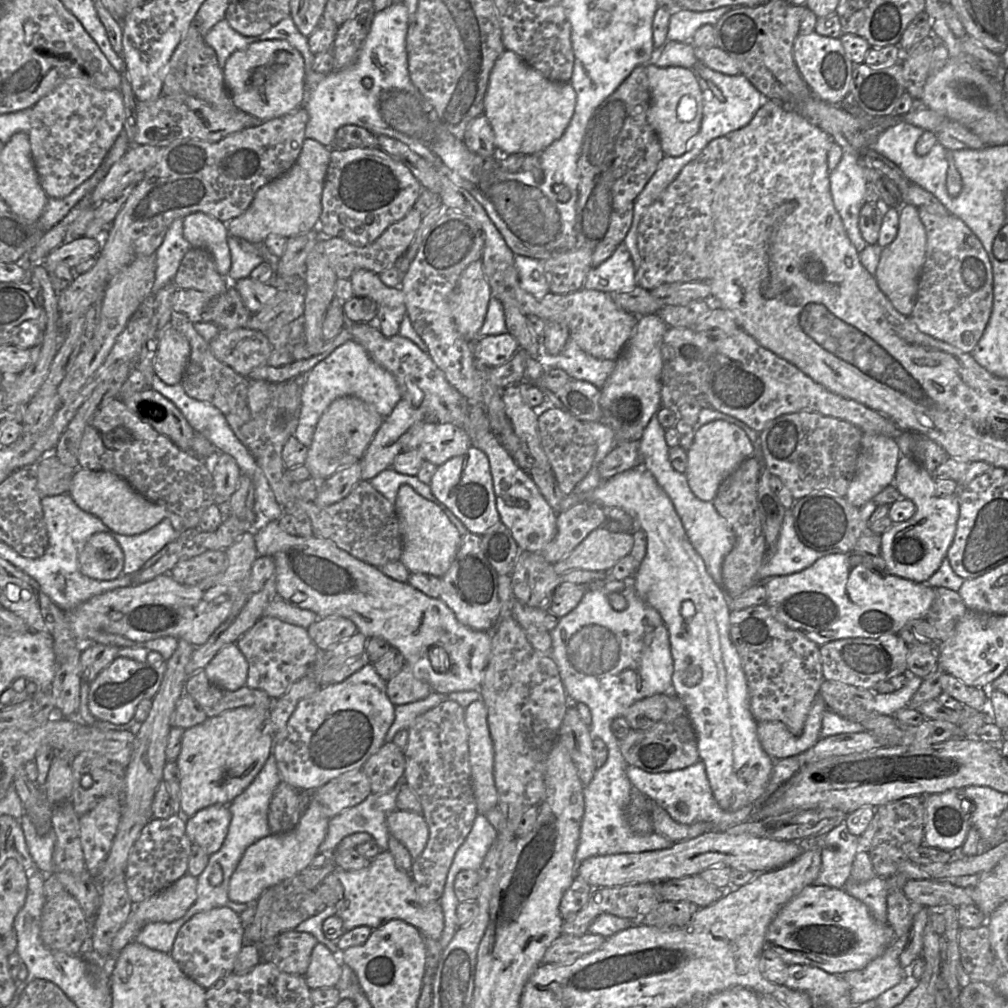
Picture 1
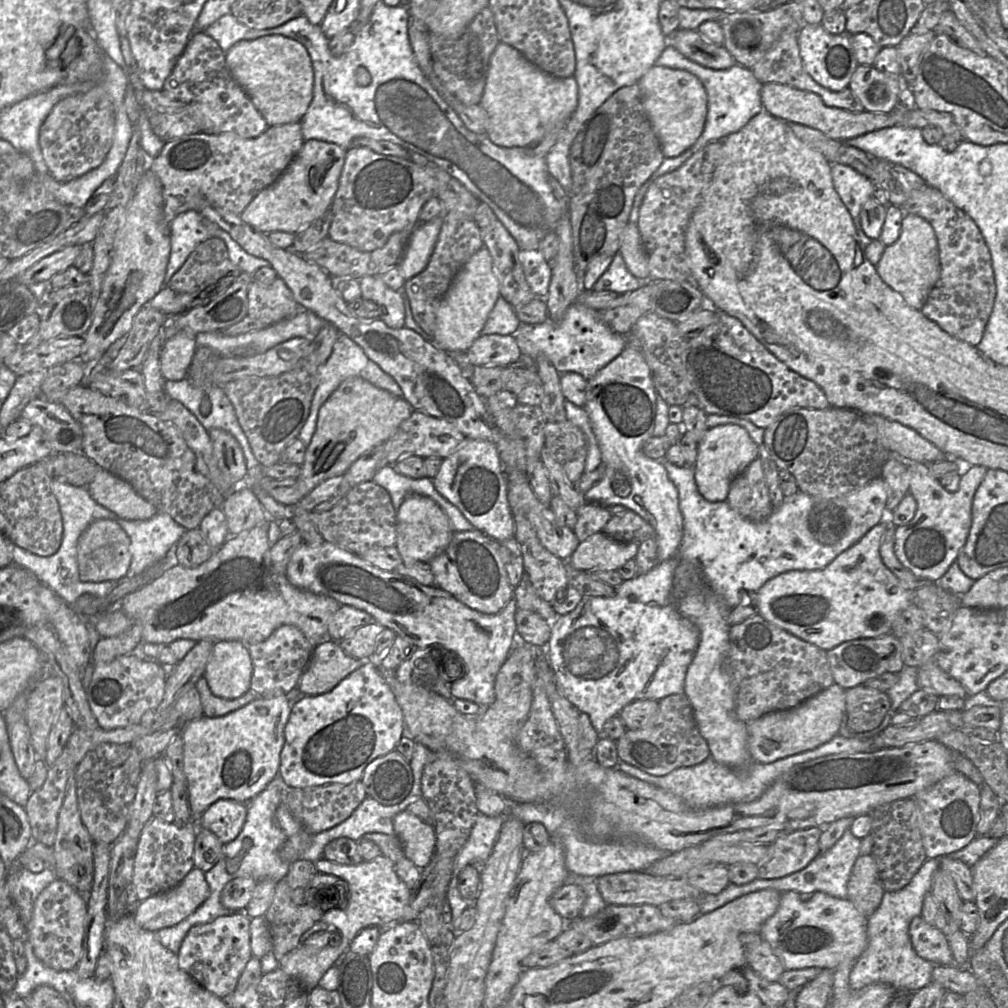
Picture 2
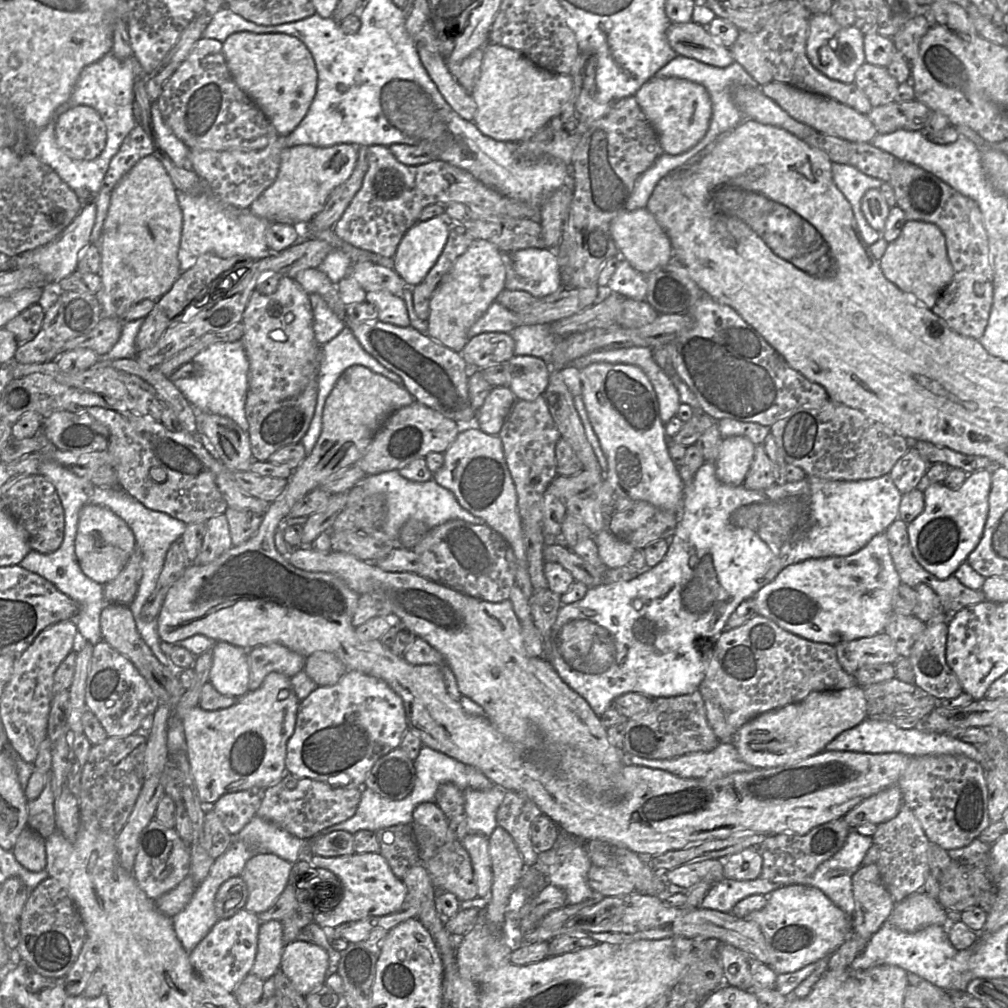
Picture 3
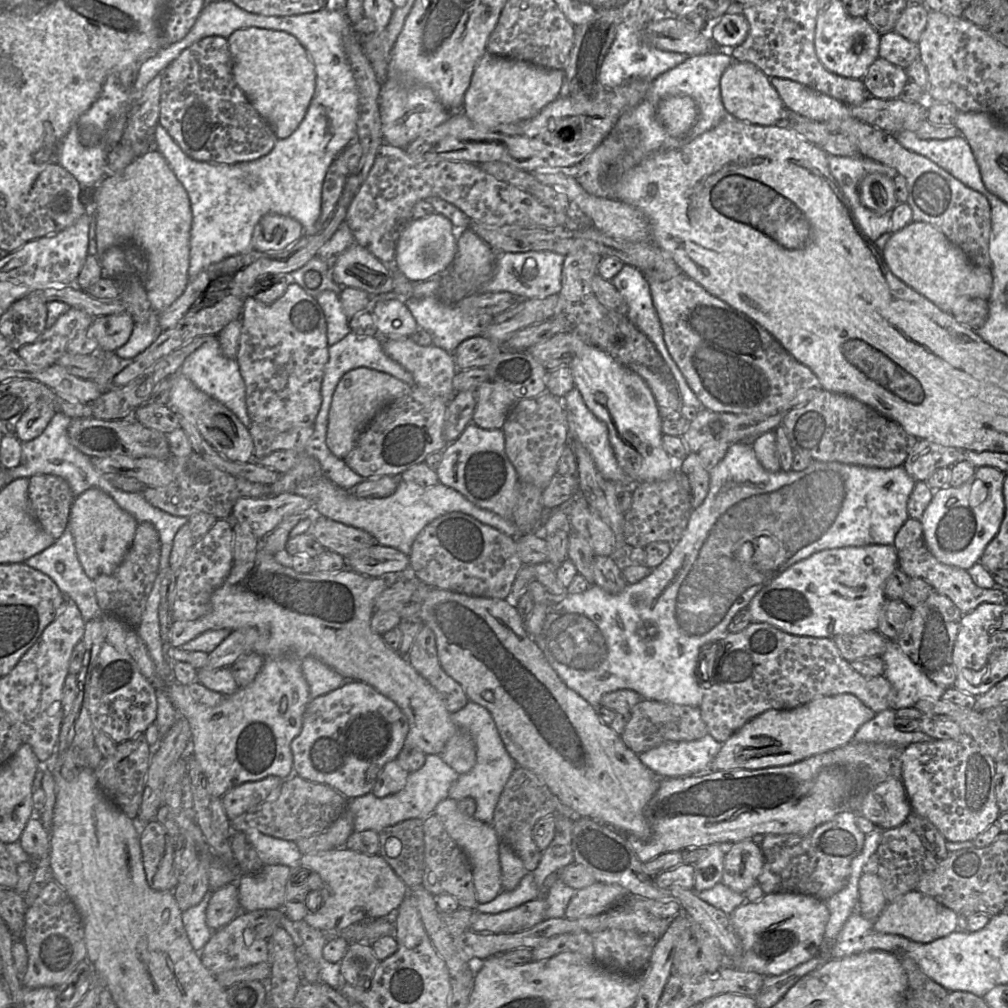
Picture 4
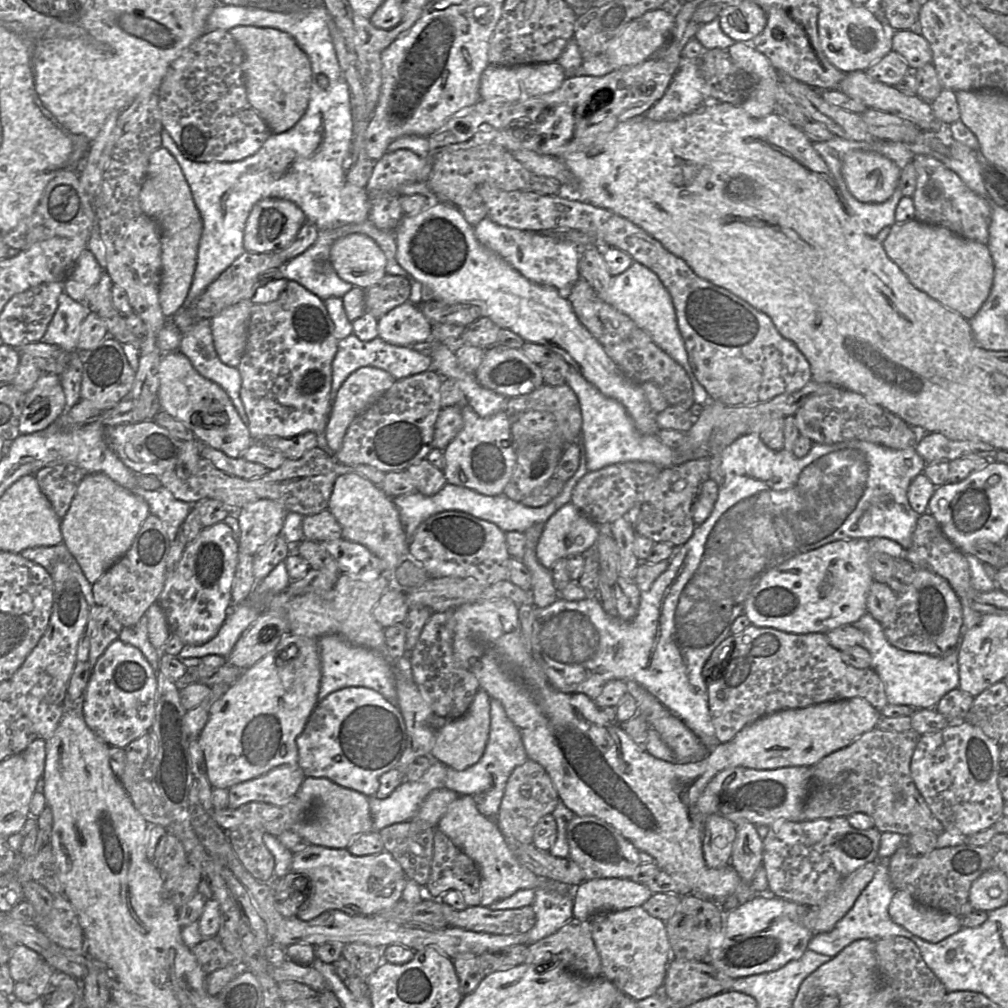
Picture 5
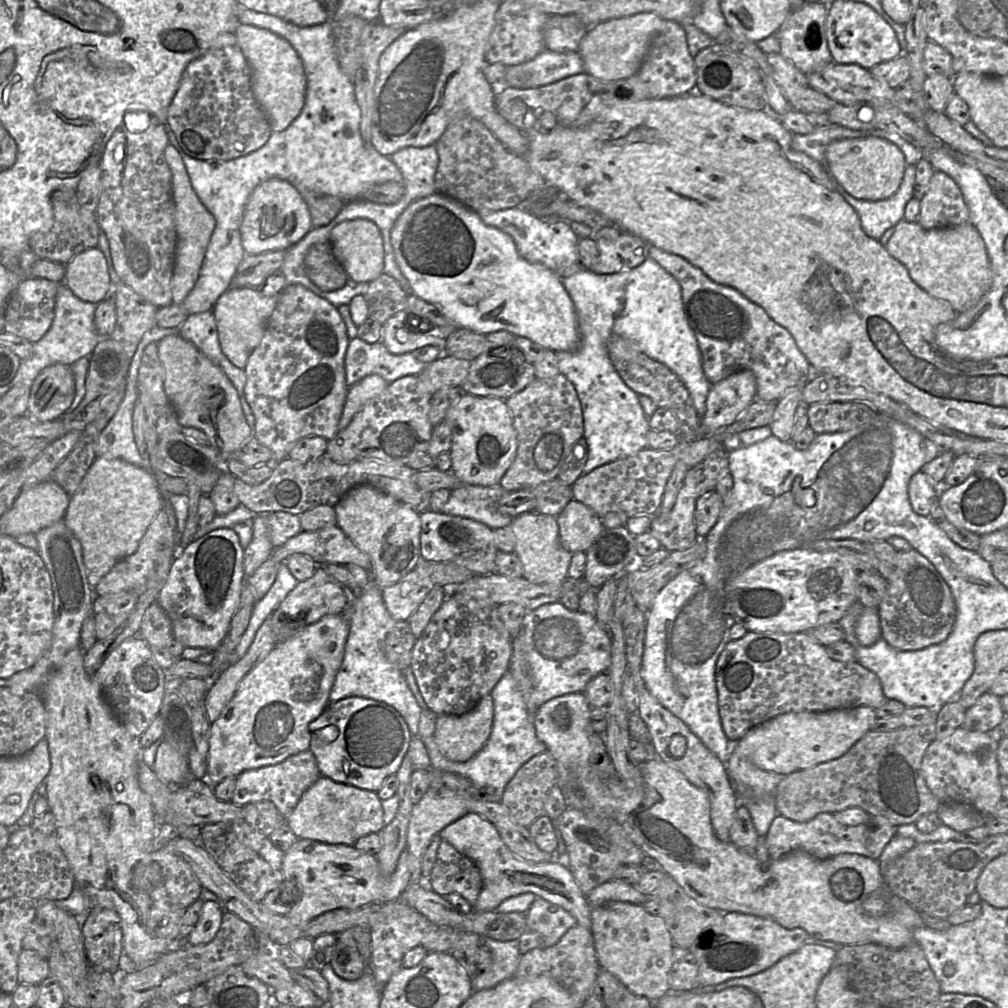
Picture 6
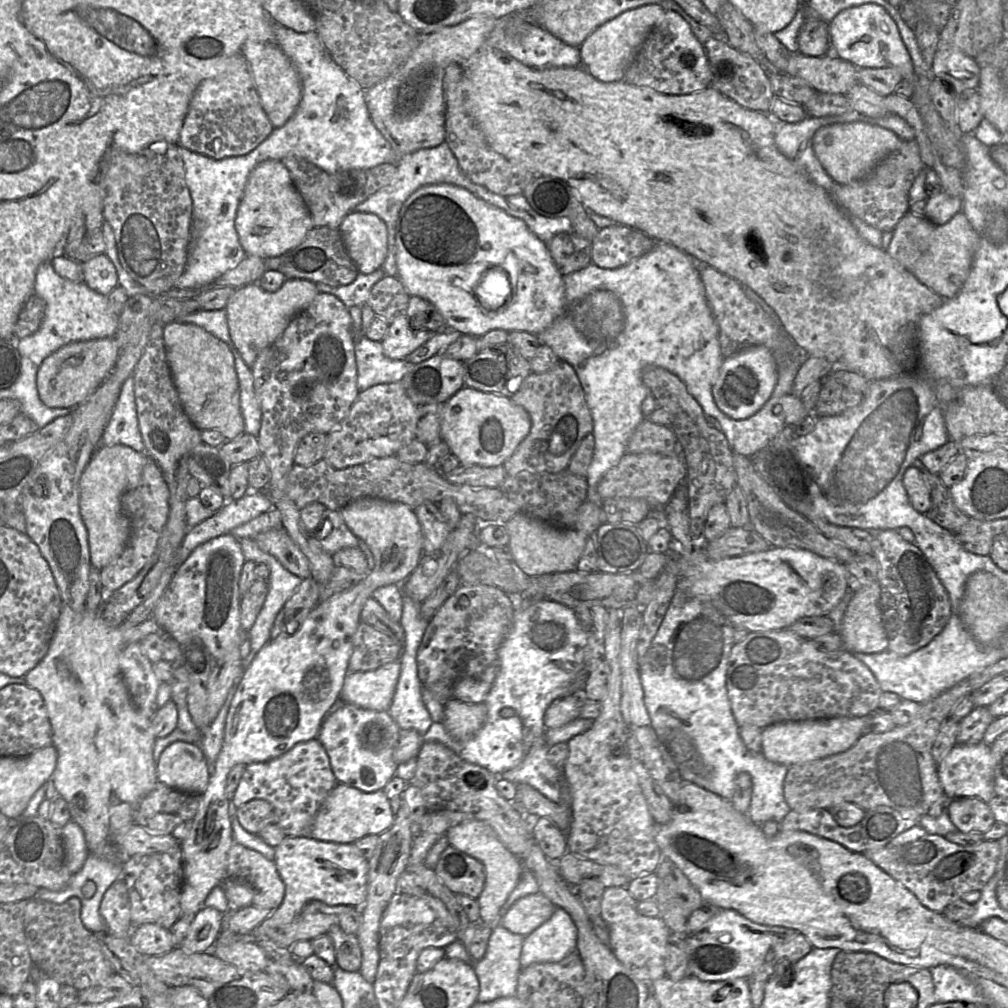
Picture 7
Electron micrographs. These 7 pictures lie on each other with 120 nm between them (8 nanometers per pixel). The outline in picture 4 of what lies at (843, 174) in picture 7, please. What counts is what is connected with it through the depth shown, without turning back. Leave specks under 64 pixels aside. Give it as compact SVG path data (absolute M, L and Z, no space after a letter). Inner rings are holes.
M868 174L859 183L859 196L864 207L884 215L897 204L892 179L878 174Z

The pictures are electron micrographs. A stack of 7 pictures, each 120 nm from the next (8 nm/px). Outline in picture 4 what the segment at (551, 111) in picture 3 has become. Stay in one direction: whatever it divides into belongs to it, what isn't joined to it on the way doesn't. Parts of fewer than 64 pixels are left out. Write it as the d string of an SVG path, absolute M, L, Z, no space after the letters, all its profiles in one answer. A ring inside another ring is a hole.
M487 51L475 67L461 110L476 124L490 128L527 120L559 97L564 76L563 69L544 68Z

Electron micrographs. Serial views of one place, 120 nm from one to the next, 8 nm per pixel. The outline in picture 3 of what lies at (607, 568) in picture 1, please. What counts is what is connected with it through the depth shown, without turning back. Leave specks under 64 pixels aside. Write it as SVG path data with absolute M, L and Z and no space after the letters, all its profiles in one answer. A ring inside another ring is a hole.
M607 529L592 537L597 545L600 559L608 568L626 566L637 550L630 544L617 539Z

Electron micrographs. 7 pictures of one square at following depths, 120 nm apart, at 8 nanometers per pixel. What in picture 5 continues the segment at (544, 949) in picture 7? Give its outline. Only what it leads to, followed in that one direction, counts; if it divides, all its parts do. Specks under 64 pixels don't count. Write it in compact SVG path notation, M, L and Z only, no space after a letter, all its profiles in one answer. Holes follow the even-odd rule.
M537 888L532 907L536 922L527 932L527 945L555 933L573 919L573 894Z

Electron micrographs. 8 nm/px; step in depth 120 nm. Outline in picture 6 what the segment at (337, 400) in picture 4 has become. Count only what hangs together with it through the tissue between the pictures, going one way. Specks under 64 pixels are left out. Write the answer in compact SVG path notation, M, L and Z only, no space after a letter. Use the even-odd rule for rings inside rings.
M378 374L367 375L348 388L338 430L344 429L356 412L371 398L380 394L389 383Z

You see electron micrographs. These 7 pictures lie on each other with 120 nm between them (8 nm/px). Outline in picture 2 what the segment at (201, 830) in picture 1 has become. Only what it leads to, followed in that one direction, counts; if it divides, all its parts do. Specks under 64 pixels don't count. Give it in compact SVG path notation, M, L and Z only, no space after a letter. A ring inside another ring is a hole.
M219 799L199 817L193 818L192 822L198 828L210 830L223 844L227 844L238 836L246 816L246 803L233 799Z

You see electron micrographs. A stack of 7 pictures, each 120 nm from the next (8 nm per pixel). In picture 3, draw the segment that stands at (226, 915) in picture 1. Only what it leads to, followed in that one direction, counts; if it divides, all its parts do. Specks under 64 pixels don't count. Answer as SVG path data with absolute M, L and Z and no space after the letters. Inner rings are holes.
M244 908L228 919L219 920L189 953L190 962L196 973L201 978L214 982L229 993L233 993L254 965L260 924L258 915Z

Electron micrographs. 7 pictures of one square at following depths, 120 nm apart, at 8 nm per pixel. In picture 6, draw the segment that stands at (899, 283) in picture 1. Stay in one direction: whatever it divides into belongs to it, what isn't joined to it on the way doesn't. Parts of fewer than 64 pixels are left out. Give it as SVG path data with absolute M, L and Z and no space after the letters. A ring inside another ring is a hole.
M900 221L894 227L887 252L908 270L911 279L930 296L947 301L956 313L974 307L988 292L992 269L984 240L970 223L925 229L918 222Z

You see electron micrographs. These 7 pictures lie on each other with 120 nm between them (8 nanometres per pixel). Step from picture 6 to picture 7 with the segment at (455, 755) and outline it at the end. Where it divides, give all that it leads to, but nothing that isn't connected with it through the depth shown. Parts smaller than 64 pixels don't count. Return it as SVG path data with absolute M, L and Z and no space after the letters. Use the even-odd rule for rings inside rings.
M454 698L444 704L441 723L454 739L464 741L475 735L487 718L485 703L467 703Z

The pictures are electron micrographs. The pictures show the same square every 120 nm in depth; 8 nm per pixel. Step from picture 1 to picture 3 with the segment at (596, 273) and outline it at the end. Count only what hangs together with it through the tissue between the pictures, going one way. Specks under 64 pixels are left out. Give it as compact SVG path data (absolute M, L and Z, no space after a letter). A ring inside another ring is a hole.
M620 258L606 290L622 297L643 301L647 292L646 277L634 269L628 261Z

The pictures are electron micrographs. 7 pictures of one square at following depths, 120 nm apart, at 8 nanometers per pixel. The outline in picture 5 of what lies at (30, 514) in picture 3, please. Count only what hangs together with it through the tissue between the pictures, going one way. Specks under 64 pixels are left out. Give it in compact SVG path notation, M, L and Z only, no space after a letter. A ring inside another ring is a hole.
M65 463L45 467L34 476L41 492L48 499L57 516L62 520L85 475L86 472L83 469Z

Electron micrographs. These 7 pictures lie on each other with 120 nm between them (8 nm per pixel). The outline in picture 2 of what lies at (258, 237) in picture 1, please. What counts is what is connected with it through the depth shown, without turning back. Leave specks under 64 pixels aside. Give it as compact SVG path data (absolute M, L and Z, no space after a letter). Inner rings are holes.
M317 139L305 140L298 154L279 178L252 199L240 214L240 218L265 234L273 231L298 233L330 209L345 156L346 150L337 144Z

